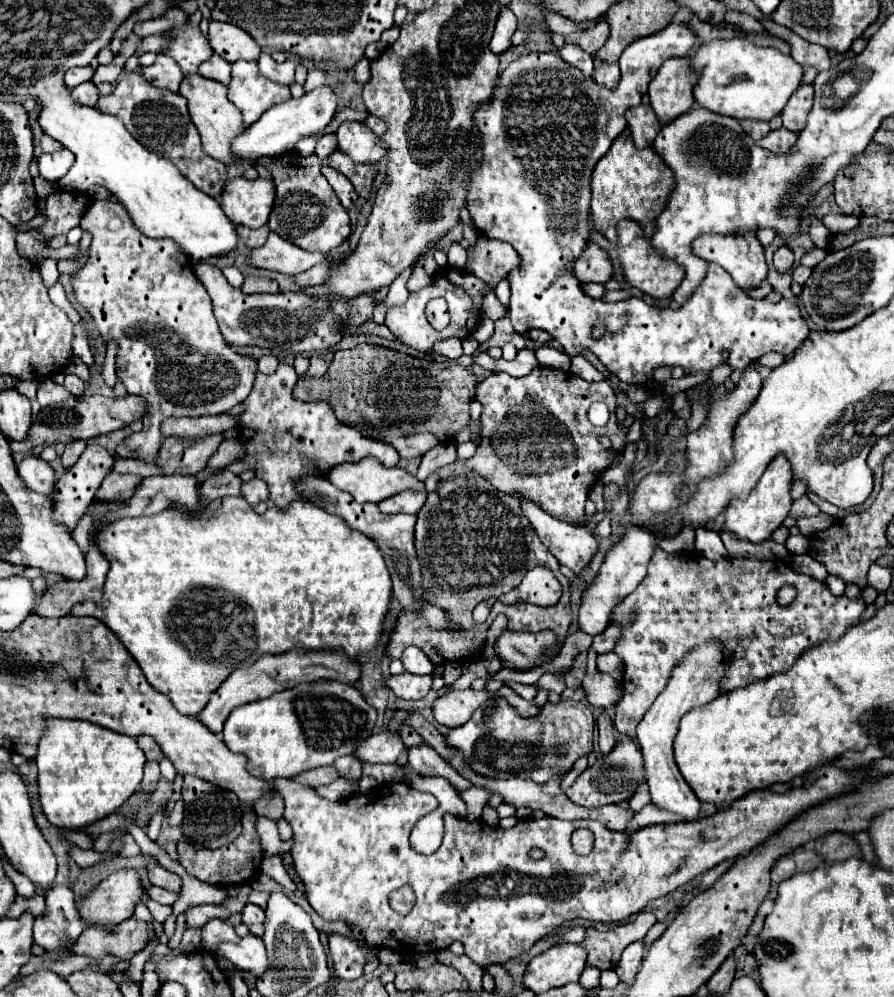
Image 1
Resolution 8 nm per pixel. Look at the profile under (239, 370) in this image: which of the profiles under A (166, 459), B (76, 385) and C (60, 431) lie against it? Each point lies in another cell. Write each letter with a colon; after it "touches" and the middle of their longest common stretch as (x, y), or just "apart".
A: touches (158, 448)
B: apart
C: touches (142, 401)

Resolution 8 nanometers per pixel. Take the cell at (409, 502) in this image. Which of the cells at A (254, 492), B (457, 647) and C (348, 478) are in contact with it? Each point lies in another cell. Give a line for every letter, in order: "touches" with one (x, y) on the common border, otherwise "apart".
A: apart
B: touches (423, 504)
C: touches (401, 492)

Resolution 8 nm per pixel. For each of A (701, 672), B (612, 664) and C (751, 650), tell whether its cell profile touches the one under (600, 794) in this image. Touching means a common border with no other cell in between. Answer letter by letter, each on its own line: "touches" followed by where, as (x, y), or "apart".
A: touches (643, 758)
B: apart
C: touches (628, 735)

